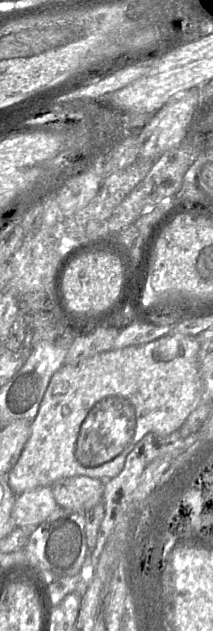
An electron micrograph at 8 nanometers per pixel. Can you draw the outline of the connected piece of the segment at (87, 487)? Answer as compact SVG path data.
M75 476L48 487L65 512L83 514L100 504L104 484L101 480L86 476Z

